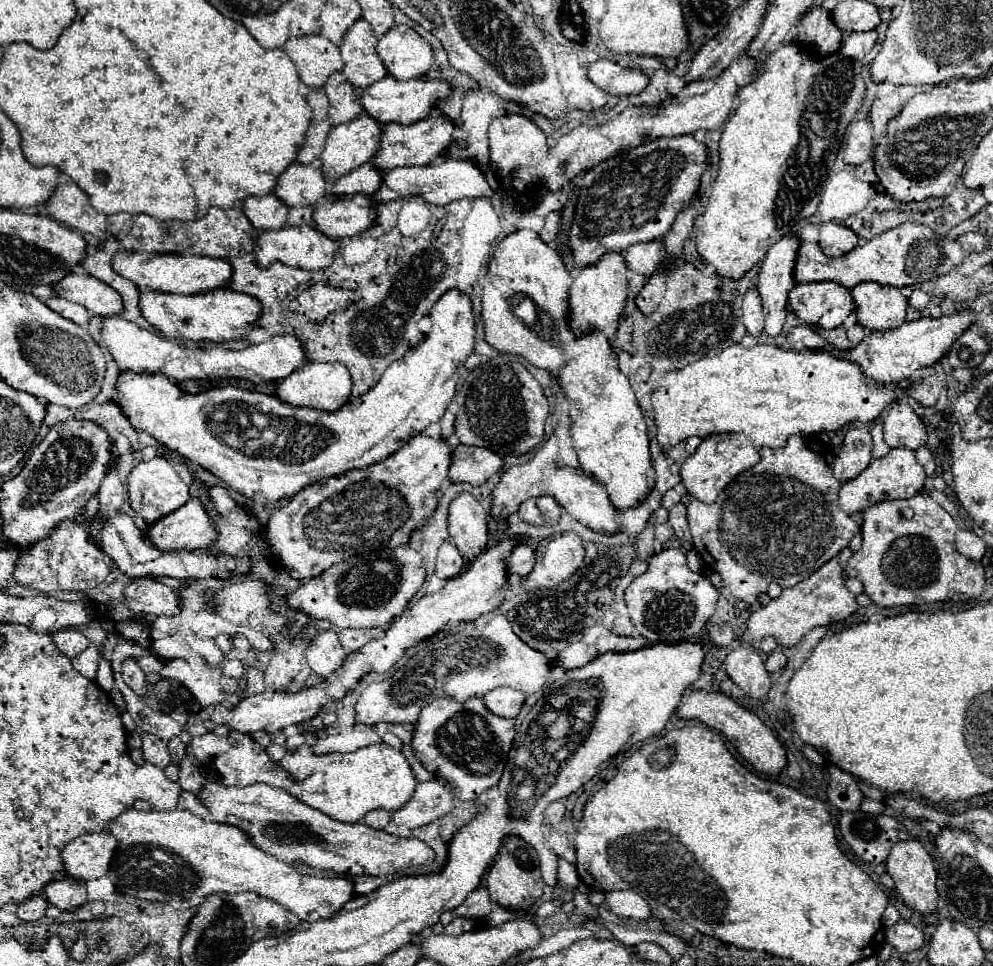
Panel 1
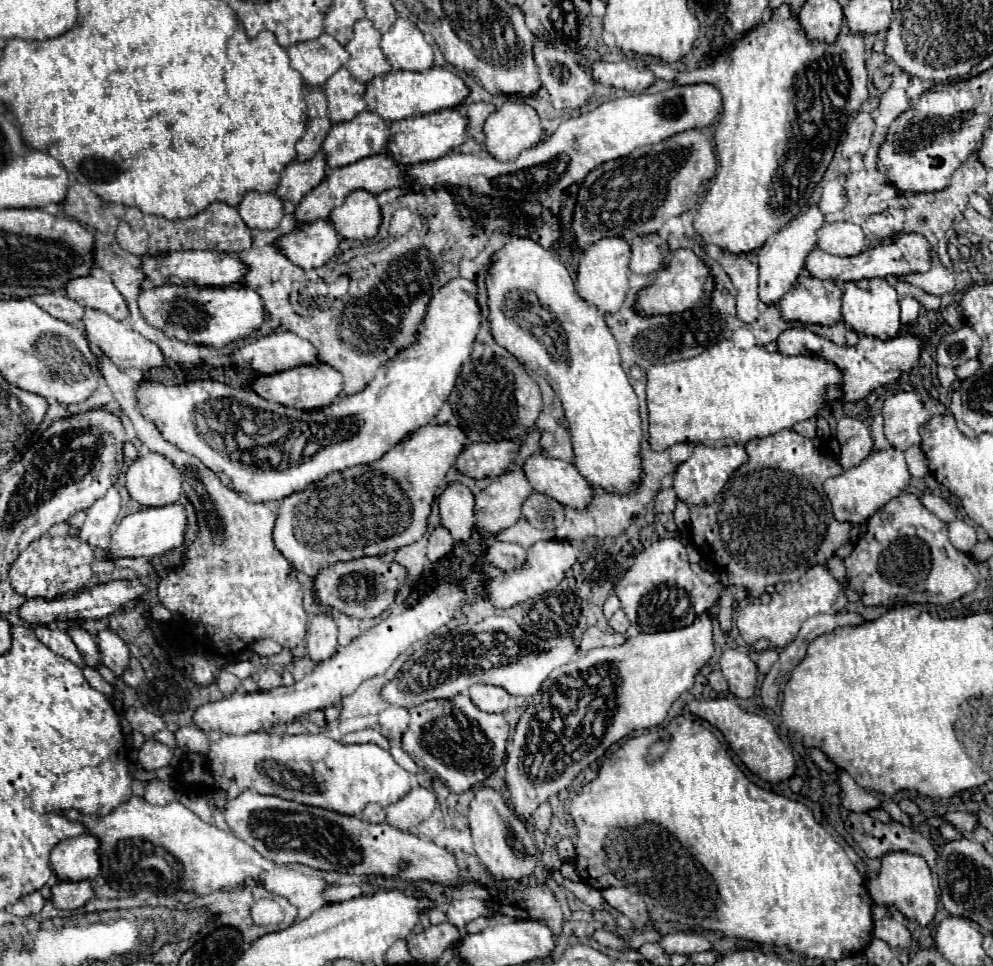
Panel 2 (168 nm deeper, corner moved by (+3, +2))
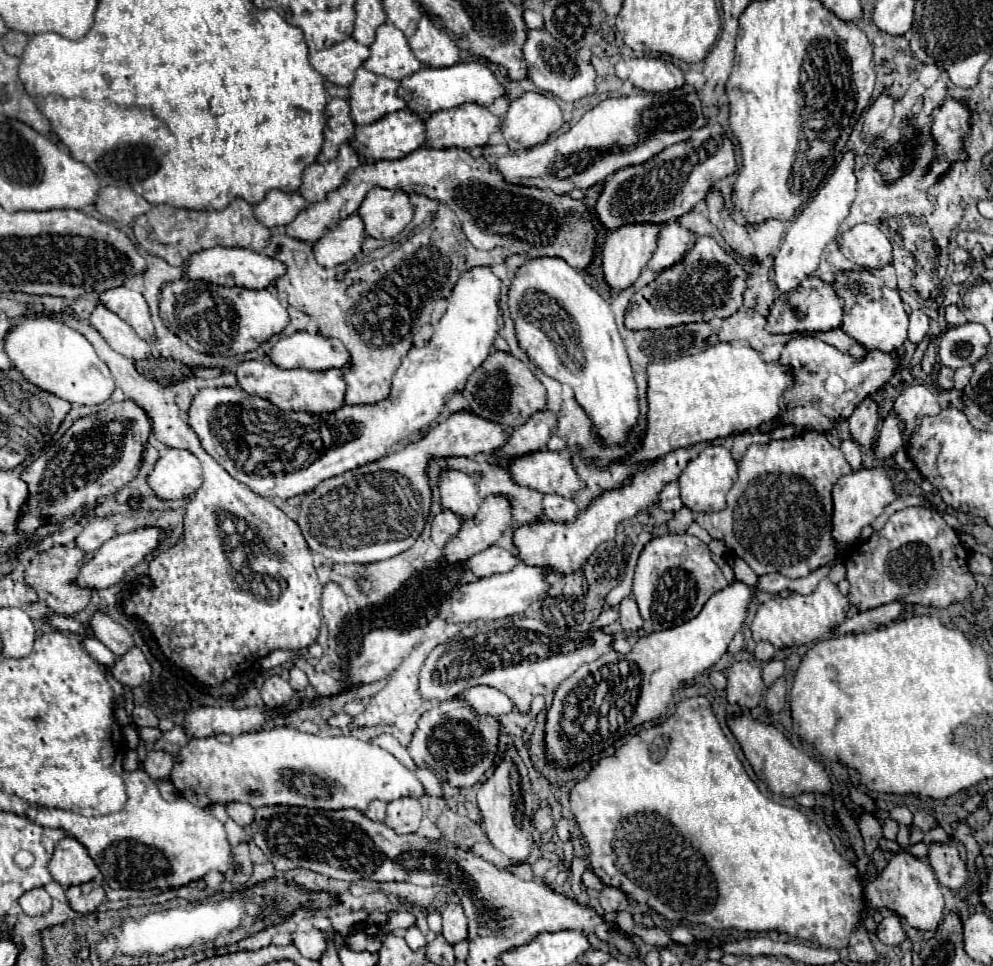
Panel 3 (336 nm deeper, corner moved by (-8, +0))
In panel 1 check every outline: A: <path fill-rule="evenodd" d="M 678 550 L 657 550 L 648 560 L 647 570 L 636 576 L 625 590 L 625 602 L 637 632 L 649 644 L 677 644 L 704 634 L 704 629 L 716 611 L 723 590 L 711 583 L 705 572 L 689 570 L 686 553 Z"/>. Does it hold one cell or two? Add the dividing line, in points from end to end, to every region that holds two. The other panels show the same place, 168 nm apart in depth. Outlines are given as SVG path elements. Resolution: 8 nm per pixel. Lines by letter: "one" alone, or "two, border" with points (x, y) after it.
A: one

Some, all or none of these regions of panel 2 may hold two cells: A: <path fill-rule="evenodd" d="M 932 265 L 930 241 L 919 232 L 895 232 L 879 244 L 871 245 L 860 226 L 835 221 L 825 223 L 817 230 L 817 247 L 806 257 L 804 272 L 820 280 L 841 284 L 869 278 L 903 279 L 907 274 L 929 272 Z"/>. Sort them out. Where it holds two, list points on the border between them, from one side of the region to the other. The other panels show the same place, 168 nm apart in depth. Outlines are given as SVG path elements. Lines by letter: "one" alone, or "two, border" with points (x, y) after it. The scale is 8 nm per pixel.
A: two, border (870, 244), (865, 250), (857, 254), (845, 256), (833, 255), (816, 247)

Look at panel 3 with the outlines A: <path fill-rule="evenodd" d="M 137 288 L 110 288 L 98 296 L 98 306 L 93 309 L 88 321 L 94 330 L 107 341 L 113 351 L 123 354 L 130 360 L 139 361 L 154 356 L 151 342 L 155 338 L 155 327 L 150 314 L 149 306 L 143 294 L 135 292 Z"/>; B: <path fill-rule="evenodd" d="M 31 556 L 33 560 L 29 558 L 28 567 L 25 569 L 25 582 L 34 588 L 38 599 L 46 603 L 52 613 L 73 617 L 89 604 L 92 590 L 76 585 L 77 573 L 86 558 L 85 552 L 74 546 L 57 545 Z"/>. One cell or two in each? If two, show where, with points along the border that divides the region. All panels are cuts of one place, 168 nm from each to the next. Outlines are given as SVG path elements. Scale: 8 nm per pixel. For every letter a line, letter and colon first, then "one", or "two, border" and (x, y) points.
A: two, border (98, 302), (114, 311), (140, 337), (149, 341)
B: one

